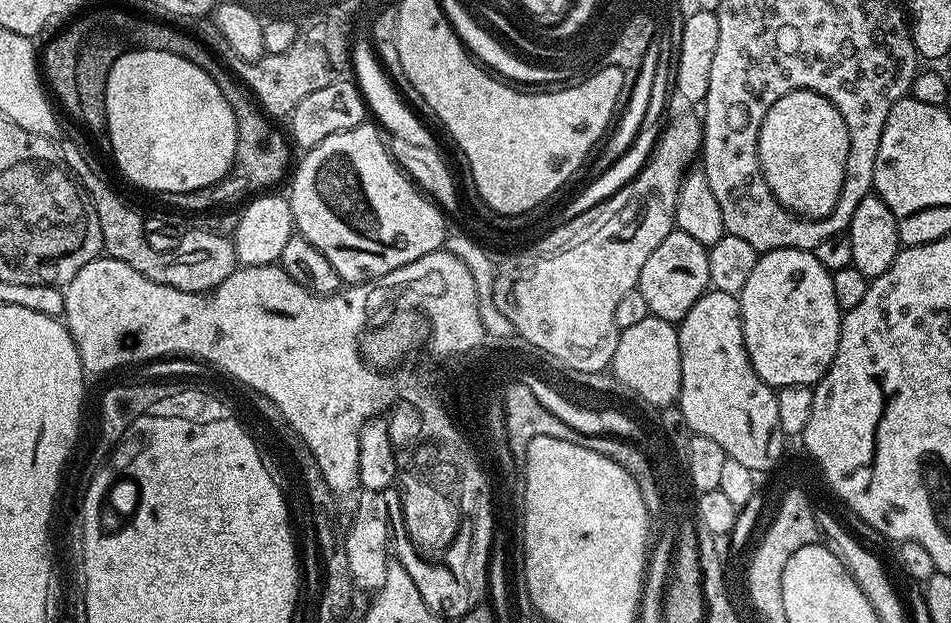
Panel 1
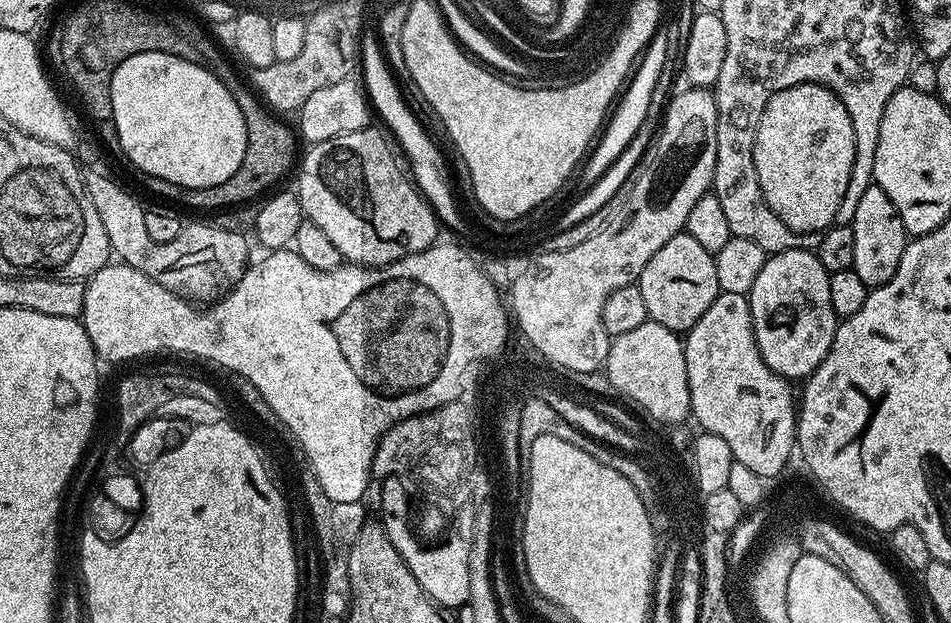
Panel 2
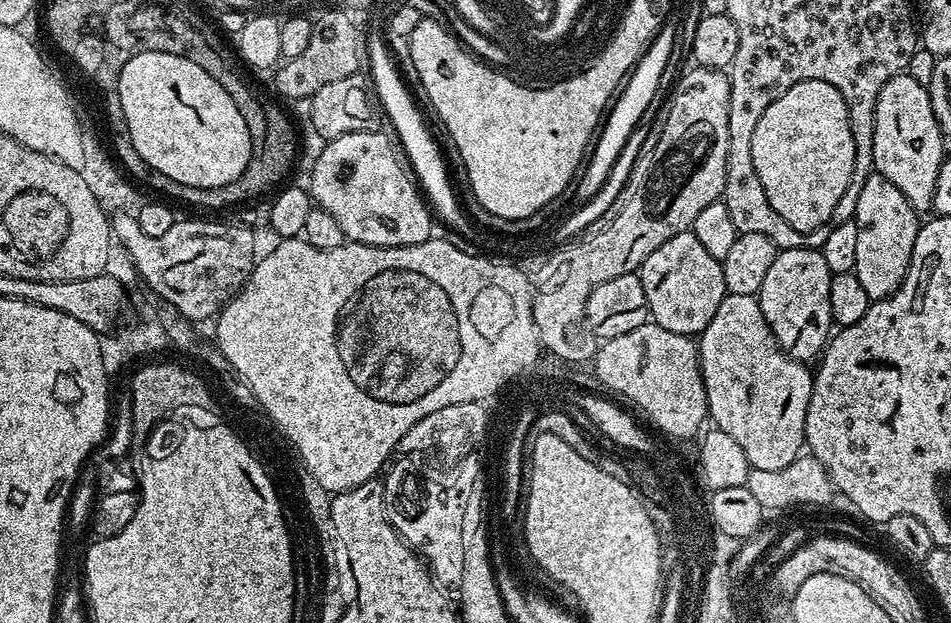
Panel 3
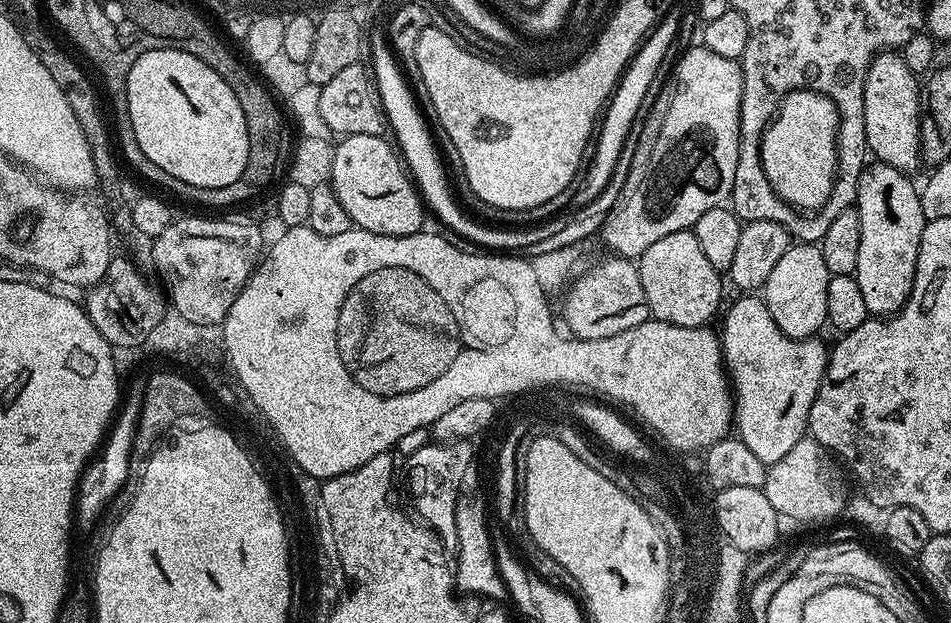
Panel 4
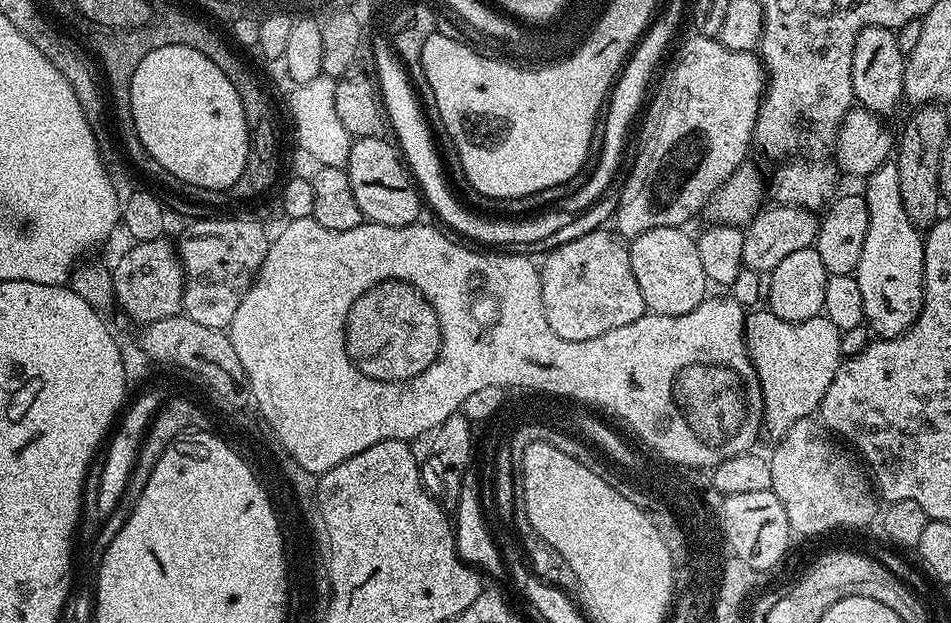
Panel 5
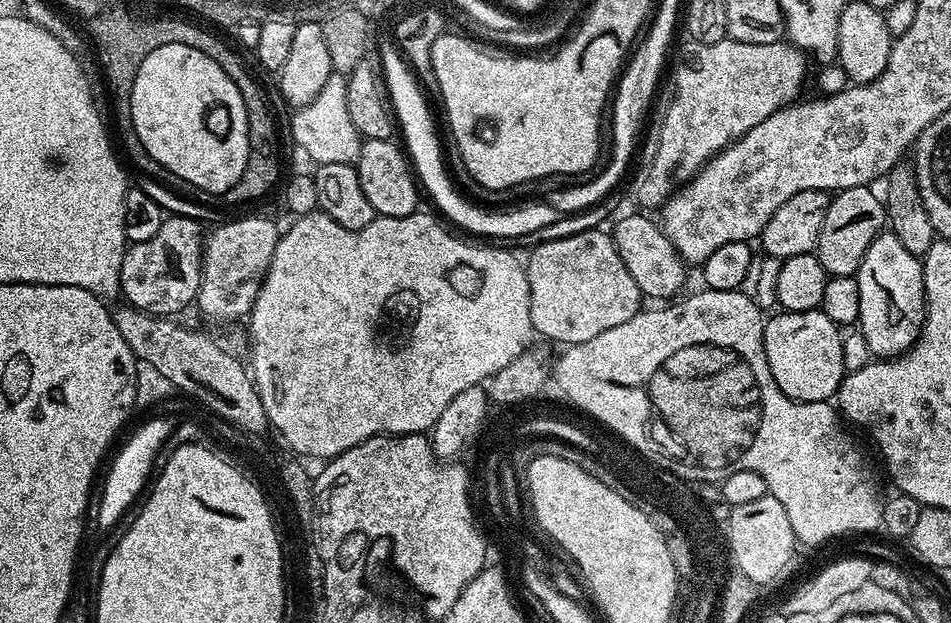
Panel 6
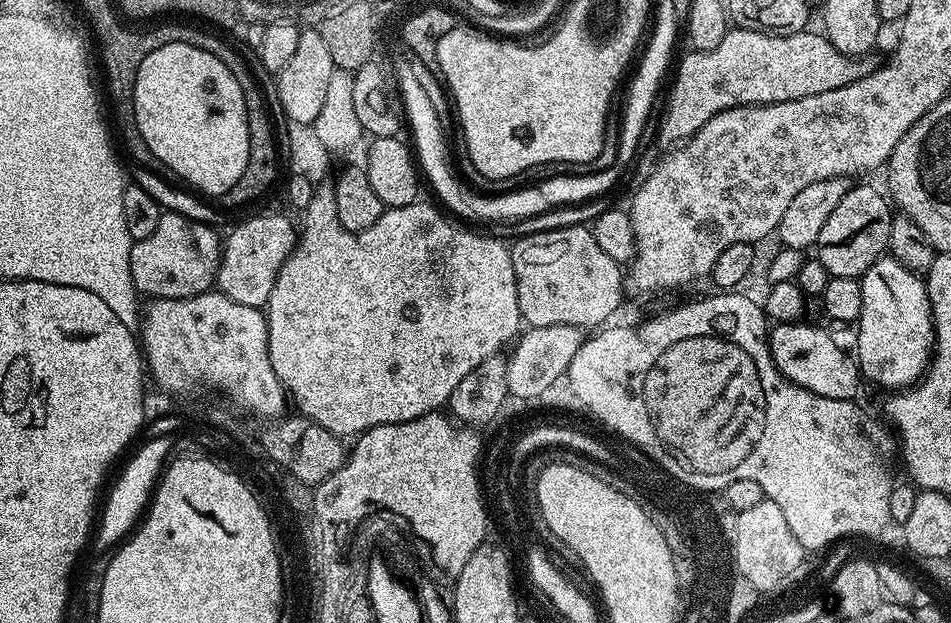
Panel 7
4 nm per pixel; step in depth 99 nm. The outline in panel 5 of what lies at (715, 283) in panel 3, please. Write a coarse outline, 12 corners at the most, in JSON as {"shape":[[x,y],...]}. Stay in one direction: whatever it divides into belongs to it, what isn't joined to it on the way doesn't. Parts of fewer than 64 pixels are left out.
{"shape":[[693,233],[627,245],[645,309],[690,314],[710,292]]}

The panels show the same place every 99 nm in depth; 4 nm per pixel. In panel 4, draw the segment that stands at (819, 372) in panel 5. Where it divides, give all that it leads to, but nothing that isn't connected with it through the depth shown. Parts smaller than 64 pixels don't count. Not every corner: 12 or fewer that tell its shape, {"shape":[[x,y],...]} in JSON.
{"shape":[[759,295],[718,328],[734,432],[764,465],[805,439],[830,348]]}

